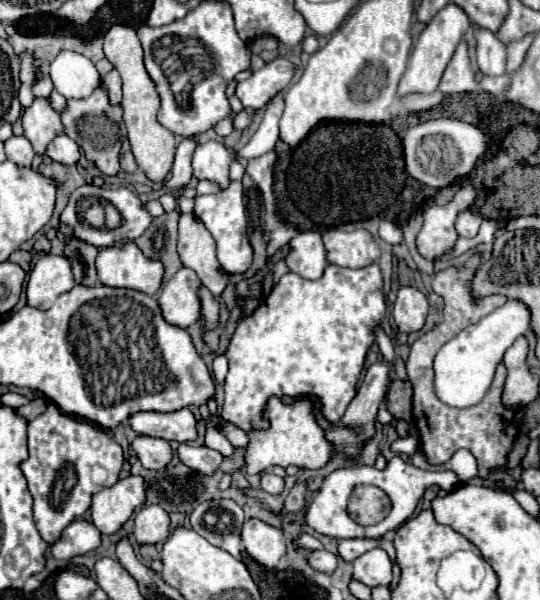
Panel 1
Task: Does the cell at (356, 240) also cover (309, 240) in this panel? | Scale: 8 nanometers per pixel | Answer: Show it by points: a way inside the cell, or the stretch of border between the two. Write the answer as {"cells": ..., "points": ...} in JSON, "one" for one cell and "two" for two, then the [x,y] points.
{"cells":"two","points":[[322,231],[322,240],[325,244],[327,259],[329,260],[330,264]]}

